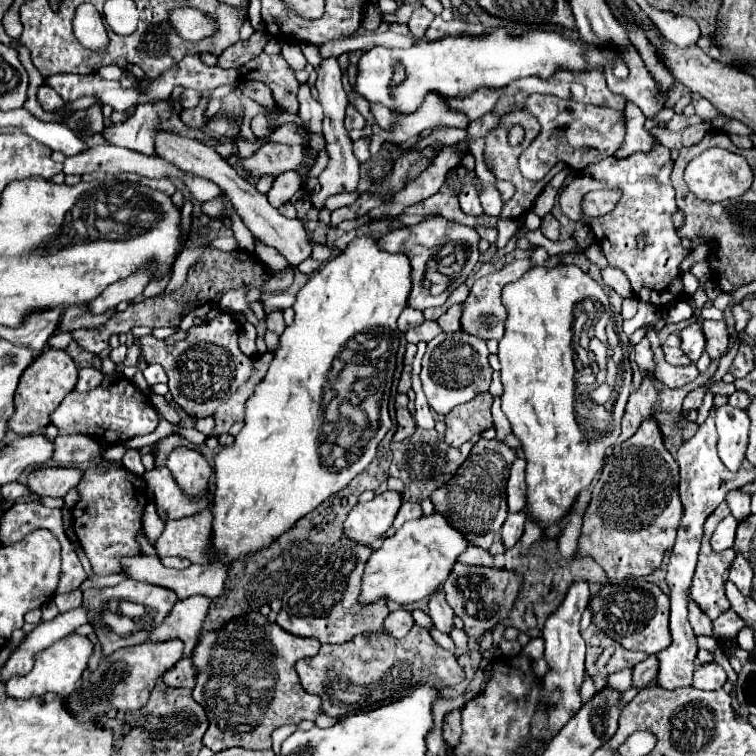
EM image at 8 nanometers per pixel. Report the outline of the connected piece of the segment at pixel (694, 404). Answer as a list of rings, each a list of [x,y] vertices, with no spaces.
[[[697,387],[695,391],[691,391],[683,401],[683,411],[691,411],[691,409],[699,411],[699,407],[703,403],[703,395],[705,395],[705,387]]]

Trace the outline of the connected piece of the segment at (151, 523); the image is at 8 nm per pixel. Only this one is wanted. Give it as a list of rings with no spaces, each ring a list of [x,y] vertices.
[[[149,502],[143,511],[142,525],[152,546],[155,543],[155,539],[163,532],[165,524],[166,521],[157,515],[156,505],[153,502]]]

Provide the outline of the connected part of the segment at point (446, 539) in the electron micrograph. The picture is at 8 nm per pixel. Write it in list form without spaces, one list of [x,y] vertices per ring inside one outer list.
[[[439,513],[407,521],[393,537],[383,539],[383,545],[379,549],[373,549],[361,579],[359,605],[371,605],[379,599],[387,599],[403,607],[429,597],[443,585],[457,561],[457,555],[465,549],[465,537],[457,529],[453,529]]]

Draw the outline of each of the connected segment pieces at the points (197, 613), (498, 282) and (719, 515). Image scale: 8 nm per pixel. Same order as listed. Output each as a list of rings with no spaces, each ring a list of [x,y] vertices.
[[[193,595],[183,601],[177,601],[173,605],[173,609],[169,611],[169,615],[165,617],[165,621],[159,627],[151,629],[149,639],[153,643],[179,639],[185,643],[183,657],[191,657],[193,649],[197,645],[199,629],[209,611],[209,605],[211,605],[211,599],[207,599],[203,595]]]
[[[525,259],[525,261],[511,261],[505,267],[501,267],[497,271],[491,271],[489,275],[477,279],[475,285],[469,291],[467,301],[463,303],[461,331],[469,333],[469,335],[475,335],[475,337],[481,337],[483,341],[489,341],[489,339],[501,341],[503,329],[505,329],[505,307],[501,303],[501,291],[503,291],[505,285],[521,279],[523,273],[527,273],[531,267],[533,267],[533,263],[529,259]]]
[[[721,503],[711,513],[711,517],[705,521],[705,537],[703,537],[703,545],[699,551],[699,563],[697,563],[697,569],[693,575],[693,585],[689,589],[693,601],[711,619],[717,619],[723,611],[727,611],[731,607],[725,597],[725,581],[727,581],[727,569],[729,569],[731,561],[735,559],[735,551],[727,549],[727,551],[715,553],[709,545],[713,529],[729,513],[731,511],[729,511],[727,503]]]

